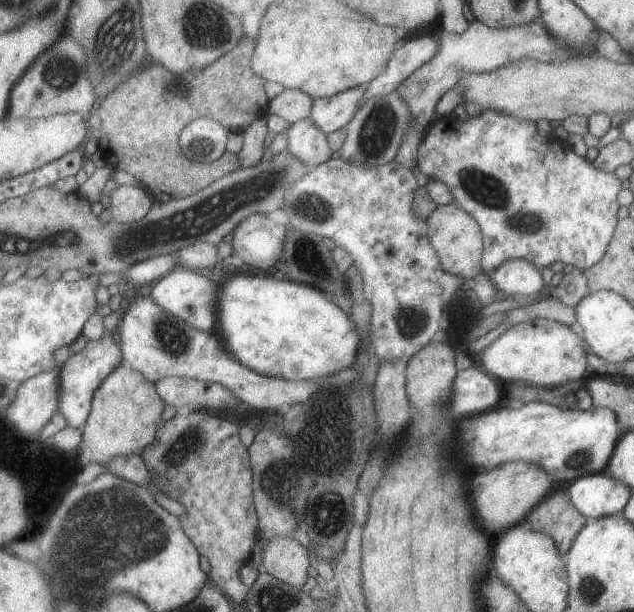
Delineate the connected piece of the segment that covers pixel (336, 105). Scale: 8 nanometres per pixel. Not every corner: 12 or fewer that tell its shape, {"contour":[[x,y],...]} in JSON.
{"contour":[[369,84],[316,98],[310,118],[326,135],[345,127]]}

